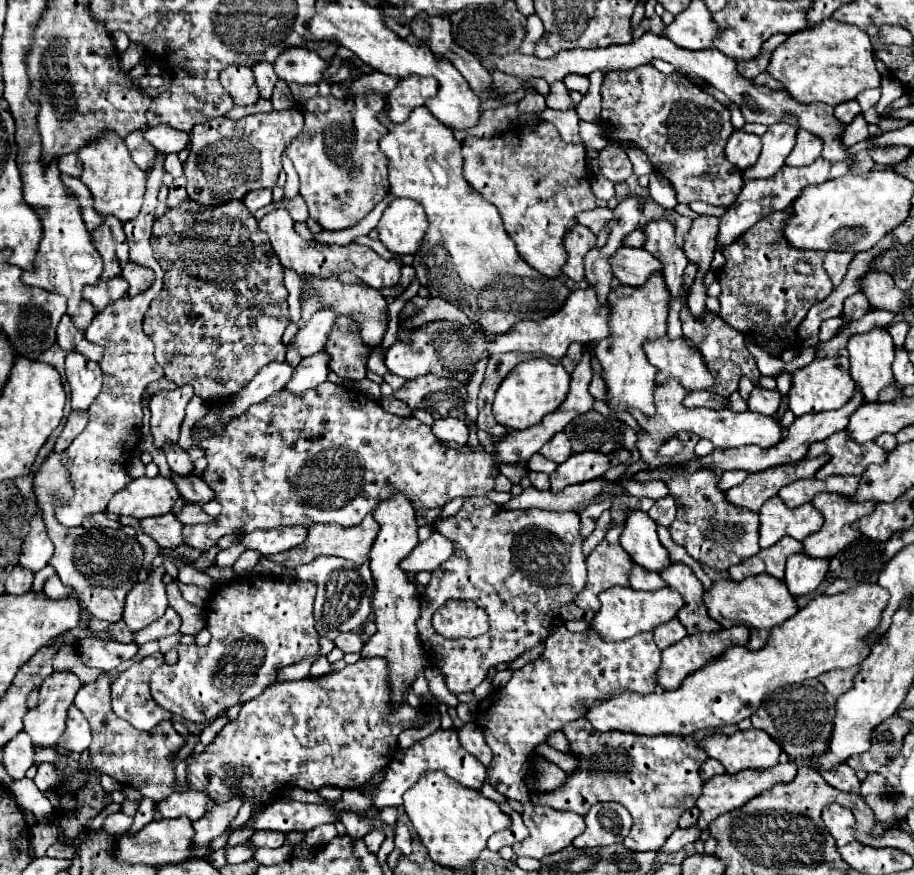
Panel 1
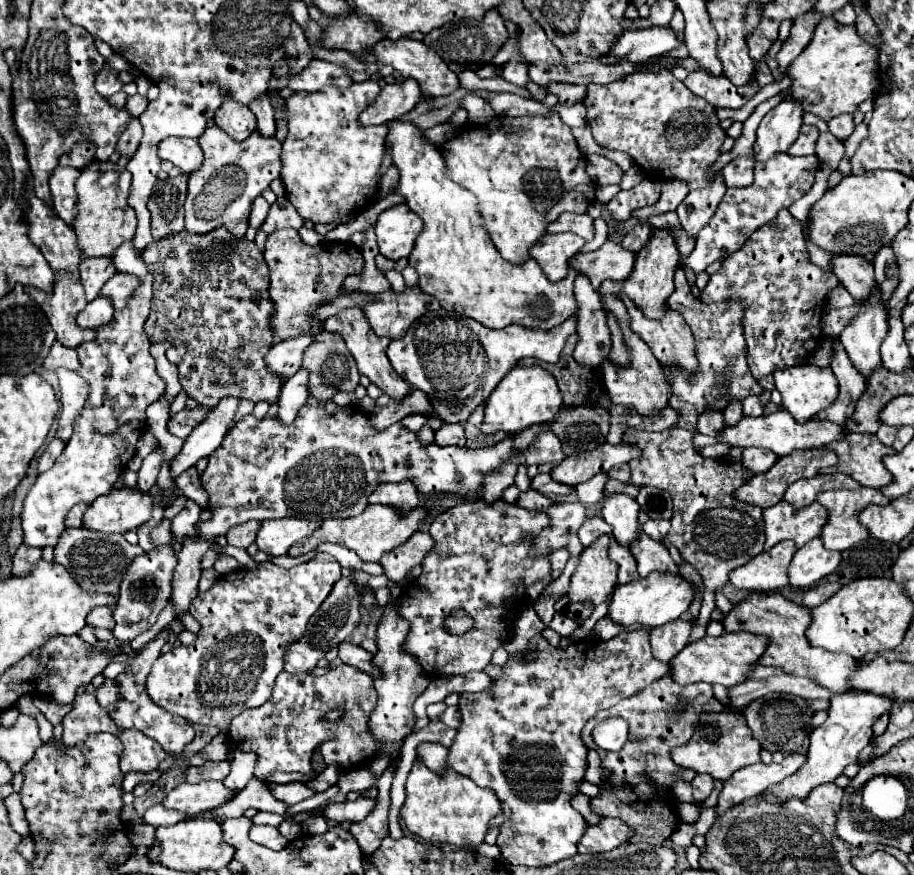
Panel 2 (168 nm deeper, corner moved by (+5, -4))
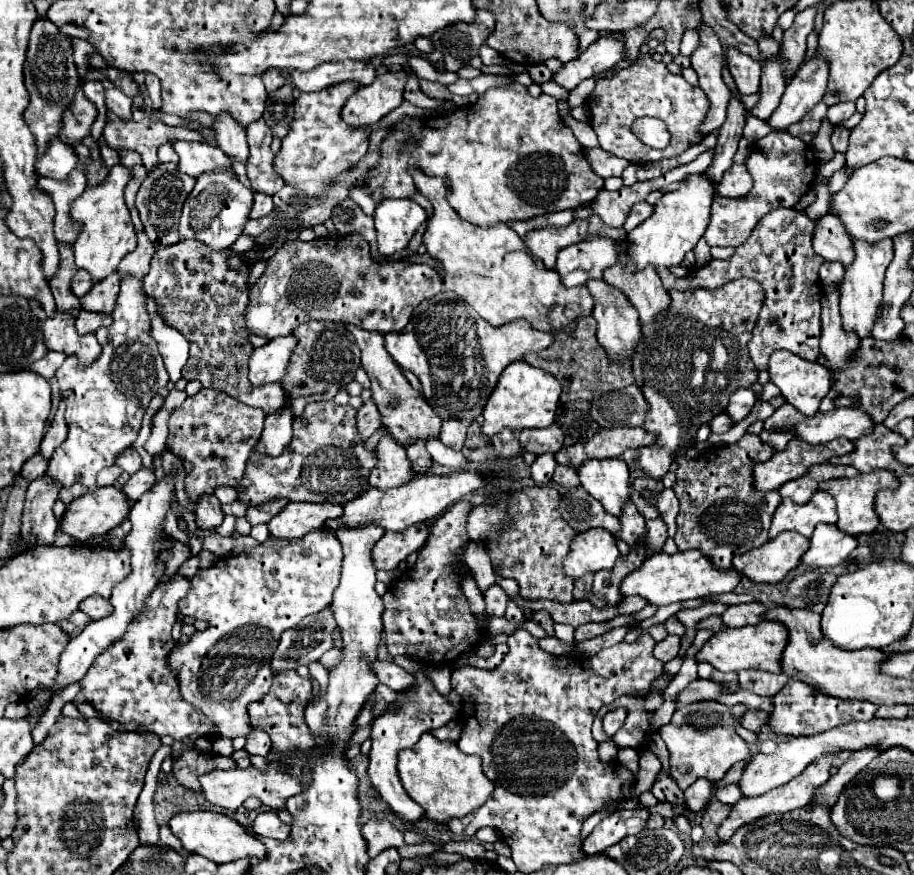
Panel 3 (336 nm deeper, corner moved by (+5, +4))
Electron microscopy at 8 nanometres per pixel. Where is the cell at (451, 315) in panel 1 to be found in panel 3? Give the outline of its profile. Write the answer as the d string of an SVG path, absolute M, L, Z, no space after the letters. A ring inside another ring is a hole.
M330 234L312 242L302 242L298 238L286 242L286 246L270 258L266 272L250 290L246 328L268 340L288 336L294 326L308 320L352 322L364 330L382 334L398 332L408 324L410 312L422 300L432 298L442 290L442 280L428 264L400 264L402 262L372 262L370 246L358 234L342 238Z

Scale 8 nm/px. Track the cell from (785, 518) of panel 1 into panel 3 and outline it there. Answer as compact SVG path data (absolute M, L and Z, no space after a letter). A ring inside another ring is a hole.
M818 490L808 504L796 504L792 500L782 500L774 512L770 538L776 538L784 530L794 530L806 538L812 536L816 524L836 522L836 502L828 492Z

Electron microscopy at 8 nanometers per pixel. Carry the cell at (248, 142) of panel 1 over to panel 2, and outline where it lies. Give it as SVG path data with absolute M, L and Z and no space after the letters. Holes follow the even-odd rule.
M218 126L206 128L198 142L206 154L206 162L198 174L188 178L184 230L190 234L206 234L216 228L226 228L234 238L244 238L254 198L280 176L282 144L276 138L262 138L258 132L252 132L246 142L230 142L230 138L226 138Z

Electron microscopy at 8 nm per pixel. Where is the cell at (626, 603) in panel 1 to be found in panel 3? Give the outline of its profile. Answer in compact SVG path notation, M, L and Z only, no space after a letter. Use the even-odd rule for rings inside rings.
M688 550L688 552L676 552L676 554L664 554L656 552L642 566L634 572L630 572L622 580L622 596L642 596L648 604L654 606L668 606L674 602L684 602L690 598L704 598L710 594L724 594L732 592L740 582L740 576L736 570L720 572L710 564L710 560L698 552L698 550Z

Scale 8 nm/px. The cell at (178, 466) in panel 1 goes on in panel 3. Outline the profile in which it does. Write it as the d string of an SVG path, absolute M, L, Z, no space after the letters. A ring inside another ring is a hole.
M216 496L212 498L198 498L198 506L194 510L196 514L196 524L198 528L206 530L206 528L216 528L222 524L222 510L220 510L220 502Z

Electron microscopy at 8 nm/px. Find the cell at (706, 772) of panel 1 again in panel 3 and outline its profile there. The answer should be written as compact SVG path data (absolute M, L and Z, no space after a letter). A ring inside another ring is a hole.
M698 778L692 786L686 788L684 796L686 796L686 804L692 812L702 812L706 808L706 804L710 802L712 782L706 782L706 778Z

